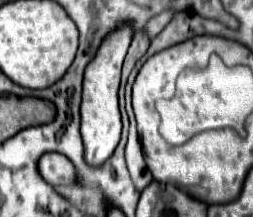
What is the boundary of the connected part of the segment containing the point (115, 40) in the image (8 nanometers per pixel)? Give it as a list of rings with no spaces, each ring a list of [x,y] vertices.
[[[120,26],[114,34],[108,34],[96,54],[96,58],[88,64],[84,74],[84,90],[82,90],[82,142],[84,142],[84,160],[92,168],[100,168],[112,154],[120,142],[120,110],[118,110],[118,84],[120,84],[120,68],[126,56],[126,50],[132,42],[132,28]]]

